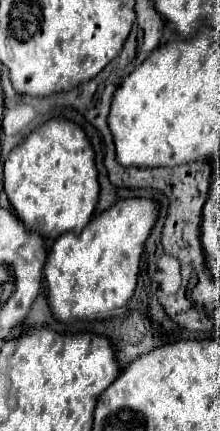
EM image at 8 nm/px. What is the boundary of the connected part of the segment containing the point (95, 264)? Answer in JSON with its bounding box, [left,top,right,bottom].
[44,199,158,322]

